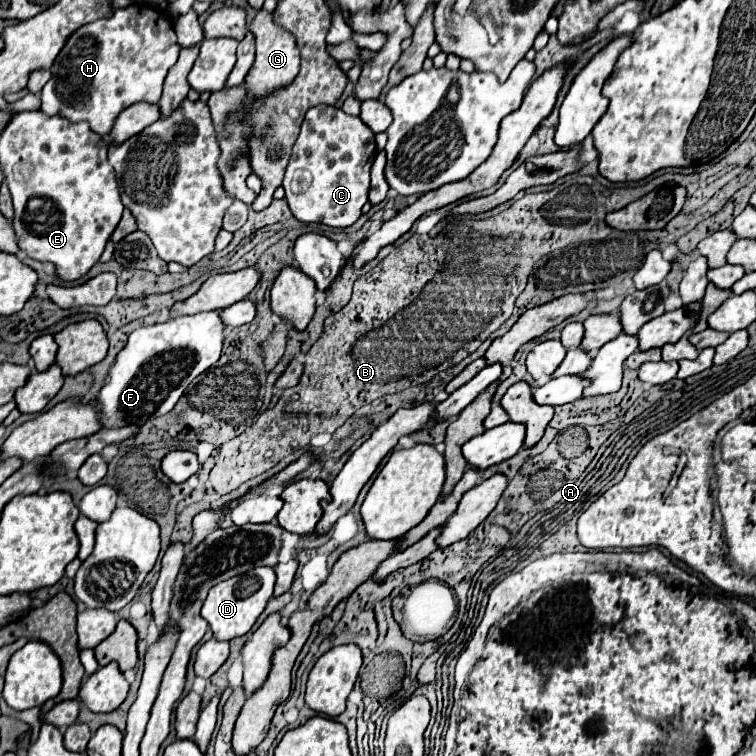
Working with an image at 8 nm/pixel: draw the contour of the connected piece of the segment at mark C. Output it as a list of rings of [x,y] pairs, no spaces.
[[[318,104],[306,112],[294,152],[284,172],[284,190],[292,214],[302,222],[322,222],[334,228],[352,226],[368,202],[370,168],[376,156],[374,132],[342,108]]]

